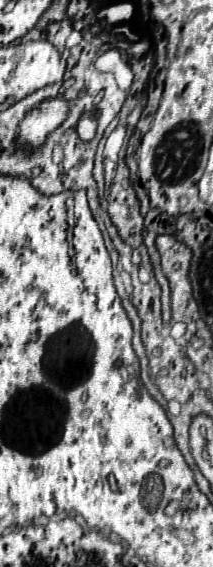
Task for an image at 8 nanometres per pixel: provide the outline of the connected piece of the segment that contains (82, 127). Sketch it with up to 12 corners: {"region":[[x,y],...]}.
{"region":[[85,113],[77,125],[83,141],[91,141],[97,131],[93,113]]}

